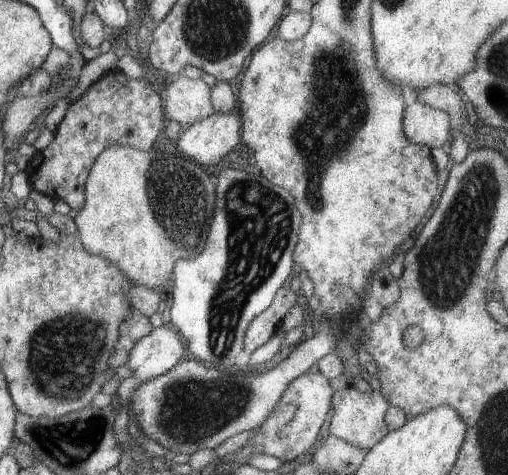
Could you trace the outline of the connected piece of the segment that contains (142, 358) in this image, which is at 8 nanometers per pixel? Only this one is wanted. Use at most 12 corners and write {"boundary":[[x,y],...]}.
{"boundary":[[162,325],[141,338],[125,366],[141,382],[181,361],[179,332]]}

